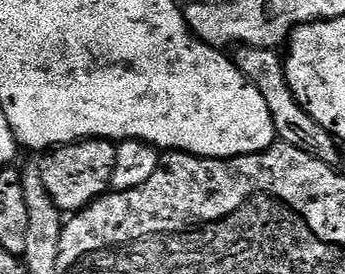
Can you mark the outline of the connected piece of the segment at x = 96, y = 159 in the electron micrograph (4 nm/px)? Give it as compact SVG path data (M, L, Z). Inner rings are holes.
M104 139L74 141L71 145L58 145L48 150L40 166L43 183L51 199L55 199L55 207L59 207L62 214L72 215L110 192L116 155L117 145Z

